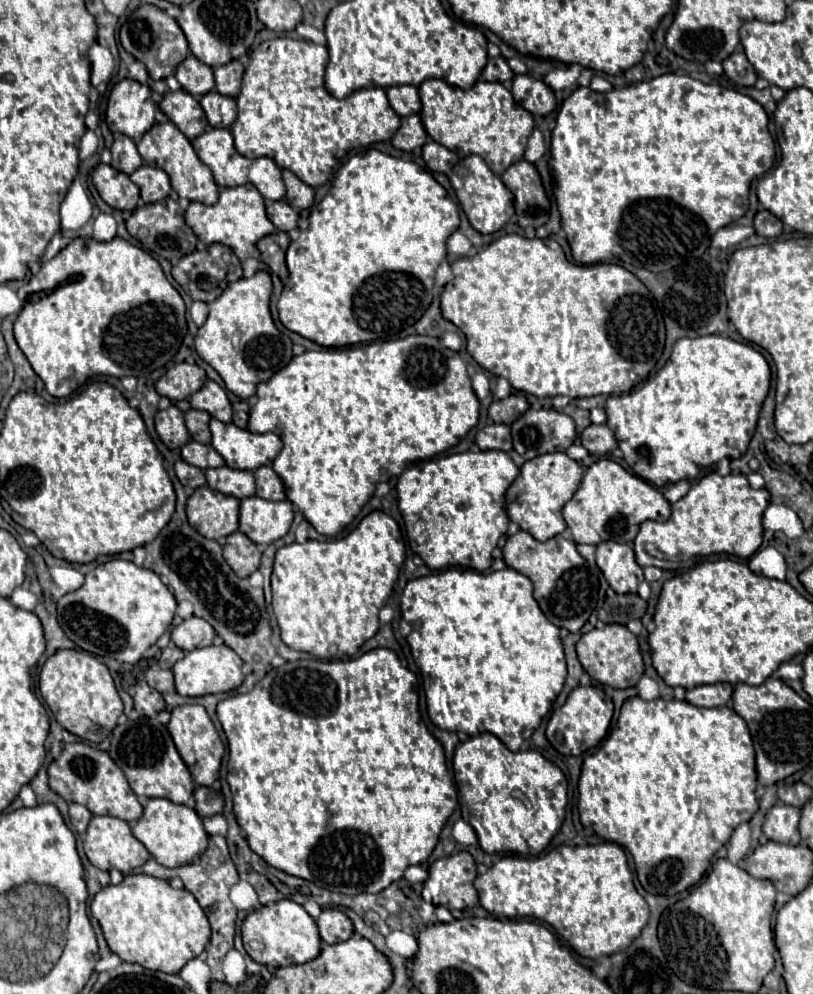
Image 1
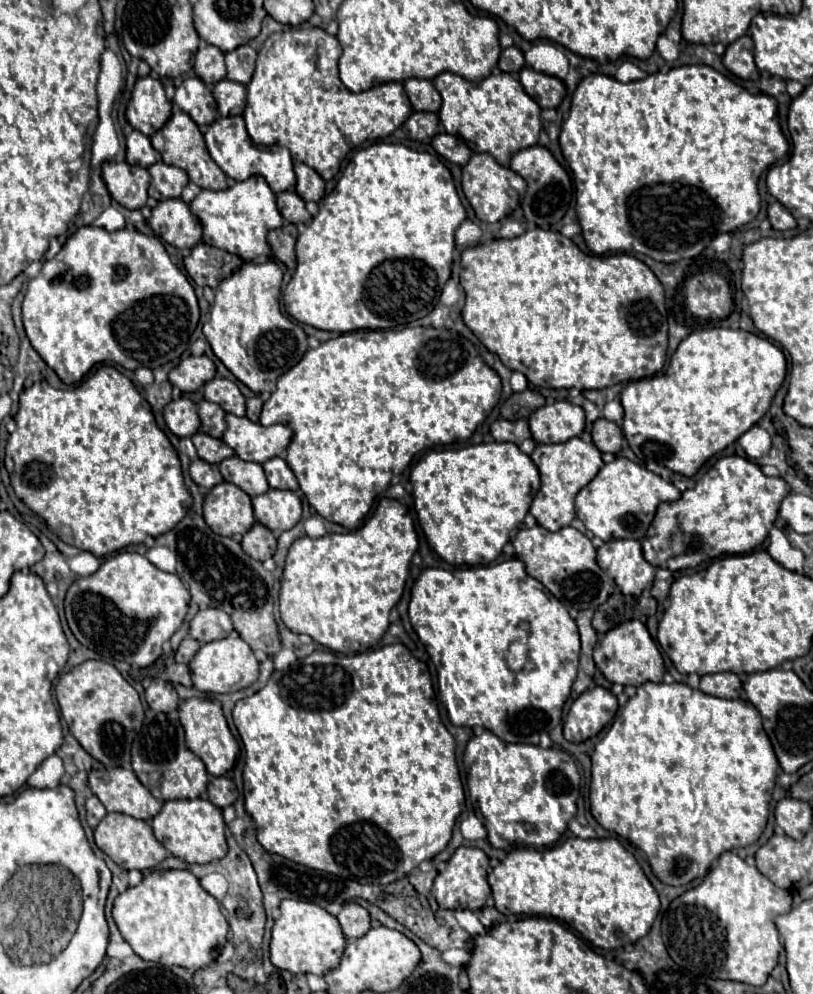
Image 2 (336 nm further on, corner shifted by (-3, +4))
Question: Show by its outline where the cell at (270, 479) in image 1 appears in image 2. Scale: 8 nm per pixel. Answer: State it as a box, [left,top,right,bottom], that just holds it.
[262,457,298,491]

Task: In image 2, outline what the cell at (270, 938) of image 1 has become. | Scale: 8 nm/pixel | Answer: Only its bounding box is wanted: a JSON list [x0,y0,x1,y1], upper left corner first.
[270,899,346,975]

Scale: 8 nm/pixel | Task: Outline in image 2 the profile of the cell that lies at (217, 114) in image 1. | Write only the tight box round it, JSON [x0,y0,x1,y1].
[212,79,246,117]

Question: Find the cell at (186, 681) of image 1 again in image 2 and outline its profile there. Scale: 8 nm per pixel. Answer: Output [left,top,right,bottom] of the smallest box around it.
[188,637,258,693]

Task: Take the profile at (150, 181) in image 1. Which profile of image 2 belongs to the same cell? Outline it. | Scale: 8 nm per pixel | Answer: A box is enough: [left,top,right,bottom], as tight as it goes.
[148,161,184,201]

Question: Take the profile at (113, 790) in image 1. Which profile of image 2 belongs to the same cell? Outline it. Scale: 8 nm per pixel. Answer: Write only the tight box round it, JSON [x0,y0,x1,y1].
[88,769,162,821]

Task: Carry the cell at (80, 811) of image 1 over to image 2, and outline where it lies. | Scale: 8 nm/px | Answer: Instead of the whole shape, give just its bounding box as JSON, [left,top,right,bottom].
[86,797,106,829]

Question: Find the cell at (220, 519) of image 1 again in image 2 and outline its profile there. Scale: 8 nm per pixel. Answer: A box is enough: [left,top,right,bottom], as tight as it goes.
[204,483,254,537]

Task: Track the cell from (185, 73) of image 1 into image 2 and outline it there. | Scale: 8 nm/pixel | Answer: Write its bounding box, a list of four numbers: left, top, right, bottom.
[194,43,226,85]

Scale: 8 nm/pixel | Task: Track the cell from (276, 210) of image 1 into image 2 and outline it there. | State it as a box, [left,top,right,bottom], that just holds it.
[276,189,312,223]

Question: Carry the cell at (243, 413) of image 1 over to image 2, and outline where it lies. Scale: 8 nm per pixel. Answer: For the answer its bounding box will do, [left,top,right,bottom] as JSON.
[246,397,262,421]

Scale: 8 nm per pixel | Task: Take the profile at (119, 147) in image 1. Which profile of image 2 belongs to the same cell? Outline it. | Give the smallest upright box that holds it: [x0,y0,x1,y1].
[126,131,158,167]

